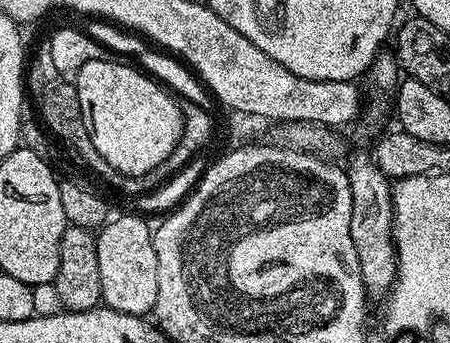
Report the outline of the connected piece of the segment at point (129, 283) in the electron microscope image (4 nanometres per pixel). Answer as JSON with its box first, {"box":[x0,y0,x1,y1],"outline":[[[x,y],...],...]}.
{"box":[96,214,157,315],"outline":[[[135,214],[112,217],[98,231],[96,248],[101,267],[102,305],[126,314],[150,315],[157,300],[157,252],[152,223]]]}

